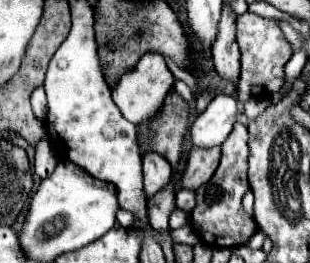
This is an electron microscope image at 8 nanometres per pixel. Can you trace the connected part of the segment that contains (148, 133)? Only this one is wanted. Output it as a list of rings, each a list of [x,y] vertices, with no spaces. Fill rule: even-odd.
[[[170,90],[170,94],[166,96],[164,116],[160,120],[139,125],[138,143],[142,151],[151,151],[154,148],[155,152],[162,154],[172,166],[178,166],[186,130],[188,104],[174,90]]]

